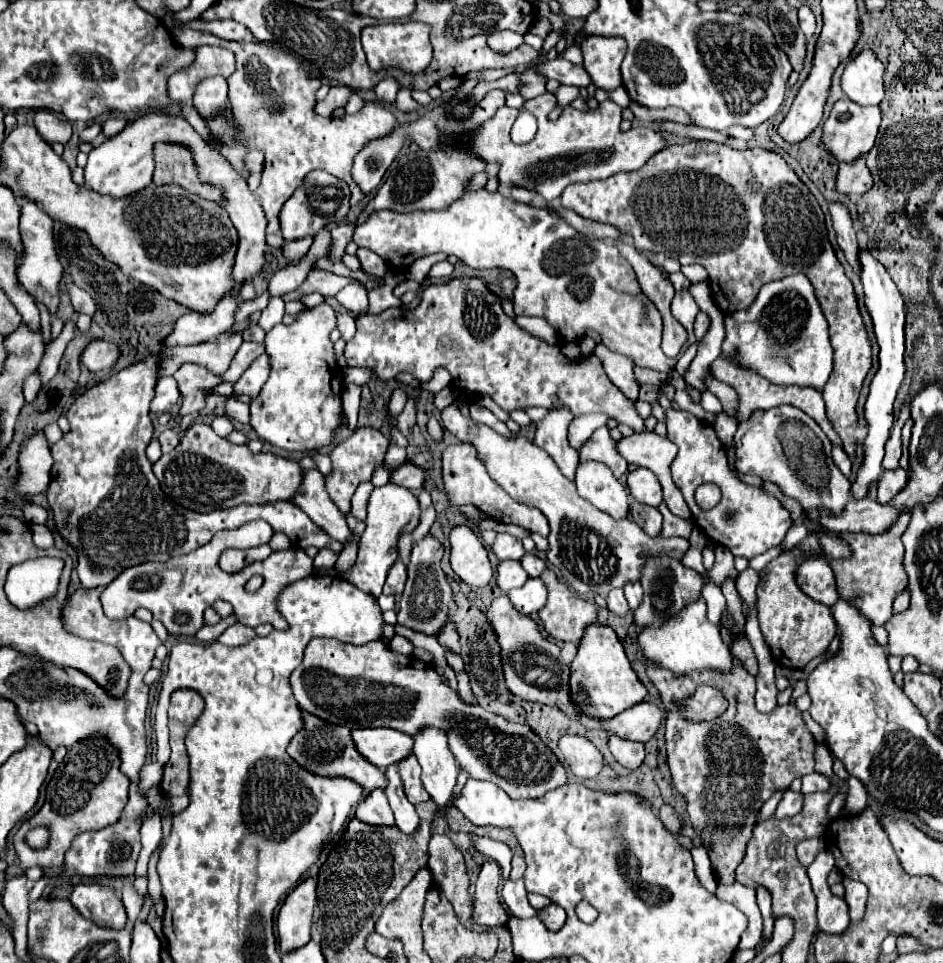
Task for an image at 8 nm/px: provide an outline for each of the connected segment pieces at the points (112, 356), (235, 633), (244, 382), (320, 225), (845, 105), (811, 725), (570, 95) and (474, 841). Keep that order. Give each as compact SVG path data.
M96 339L84 347L80 361L90 371L102 371L102 369L110 369L116 363L118 355L120 355L120 349L114 343L104 341L104 339Z
M236 623L236 625L228 627L217 641L224 645L244 645L244 643L248 643L252 637L254 637L254 629Z
M262 353L256 361L252 361L252 365L234 383L234 394L256 397L260 393L264 381L268 379L268 373L270 373L270 361L268 361L268 355Z
M302 183L294 195L284 203L282 211L280 211L280 233L284 237L284 241L296 241L300 237L308 237L310 235L310 223L314 223L316 233L320 229L324 229L330 221L330 217L322 217L312 213L310 205L308 205L308 193L312 191L312 185Z
M840 99L838 103L834 103L830 117L822 125L822 145L836 161L852 163L872 149L878 127L880 127L880 109L878 107L860 107L850 99Z
M804 711L804 713L802 713L802 717L804 717L804 723L808 725L808 729L812 731L812 735L816 737L816 741L824 743L824 731L822 731L822 727L820 727L812 717L810 717L810 713L808 713L808 711Z
M560 85L557 89L555 97L557 99L557 107L550 113L549 117L554 121L558 119L562 109L569 106L573 100L580 96L579 89L574 86Z
M470 833L470 845L472 845L474 851L478 851L478 853L482 853L484 857L496 861L502 870L502 879L508 881L512 851L510 851L504 843L494 841L494 839L490 839L490 837L480 837L480 835L476 835L476 833Z

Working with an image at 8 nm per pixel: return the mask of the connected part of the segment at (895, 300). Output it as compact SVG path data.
M862 249L860 253L860 263L862 263L862 285L864 285L864 297L866 297L866 311L872 317L874 323L874 333L878 339L878 347L880 347L880 369L876 371L872 383L870 383L870 393L864 405L864 413L866 413L866 423L868 423L868 435L864 439L864 459L862 465L858 467L858 475L856 481L852 485L852 497L864 499L870 493L870 485L874 481L878 481L878 477L882 475L882 459L884 459L884 443L888 441L890 435L890 427L894 423L894 413L892 413L892 405L896 399L896 393L900 389L900 383L904 379L904 301L902 295L898 291L898 287L894 285L894 281L890 279L888 271L884 265L880 265L866 249Z

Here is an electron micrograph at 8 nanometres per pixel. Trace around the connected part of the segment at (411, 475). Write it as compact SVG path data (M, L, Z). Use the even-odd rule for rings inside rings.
M404 463L396 473L392 473L390 481L408 489L420 489L426 481L426 469L416 467L414 463Z

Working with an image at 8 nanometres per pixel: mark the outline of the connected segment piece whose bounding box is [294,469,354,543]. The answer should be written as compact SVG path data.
M318 469L304 471L304 481L294 497L294 503L332 539L348 543L352 539L352 529L346 523L346 515L332 503L324 489L324 477Z

